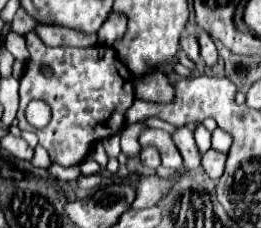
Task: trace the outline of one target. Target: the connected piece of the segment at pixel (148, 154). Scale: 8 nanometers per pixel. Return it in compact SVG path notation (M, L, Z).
M147 146L147 148L143 148L141 150L141 162L147 166L147 168L151 168L151 170L157 170L159 168L159 152L155 152L155 148L151 148L151 146Z

